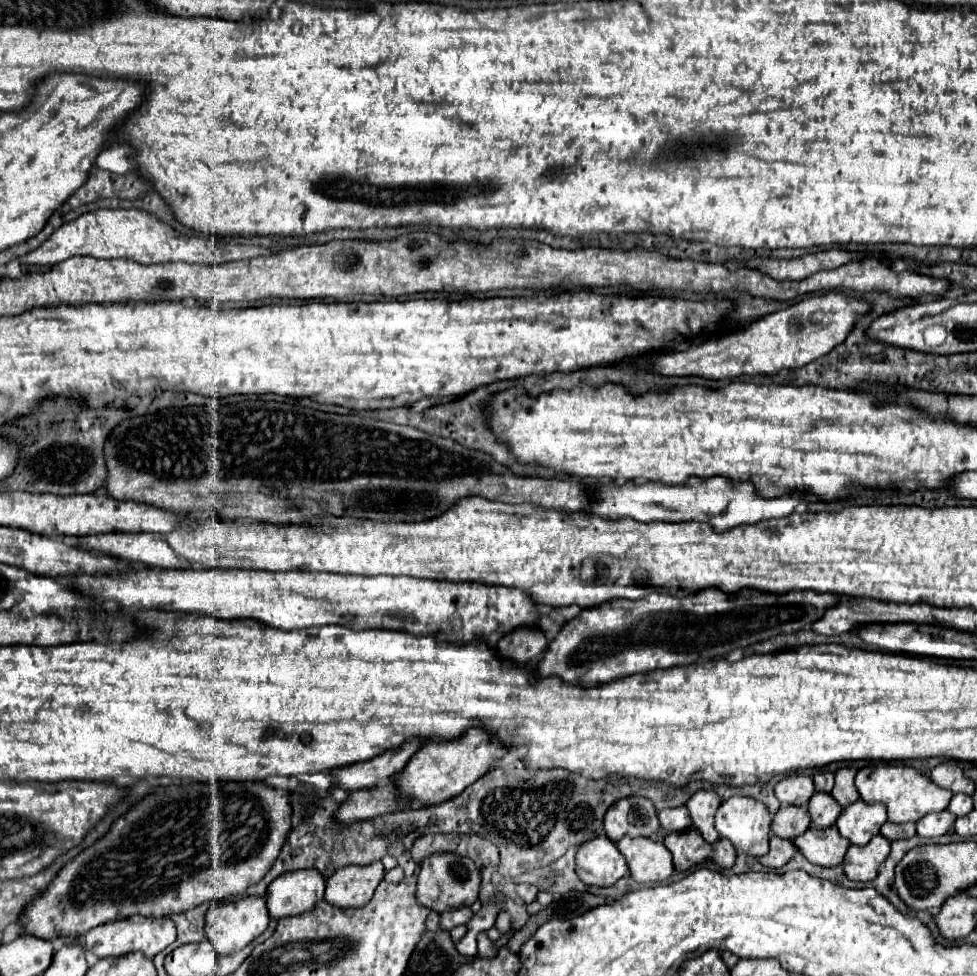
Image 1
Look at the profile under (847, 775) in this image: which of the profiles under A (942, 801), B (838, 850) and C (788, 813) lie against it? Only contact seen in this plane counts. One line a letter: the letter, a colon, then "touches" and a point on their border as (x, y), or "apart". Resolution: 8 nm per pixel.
A: touches (855, 785)
B: apart
C: apart

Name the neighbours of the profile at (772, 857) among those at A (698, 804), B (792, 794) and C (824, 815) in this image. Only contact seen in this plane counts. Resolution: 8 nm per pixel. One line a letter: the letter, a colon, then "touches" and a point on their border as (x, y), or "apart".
A: apart
B: apart
C: apart

